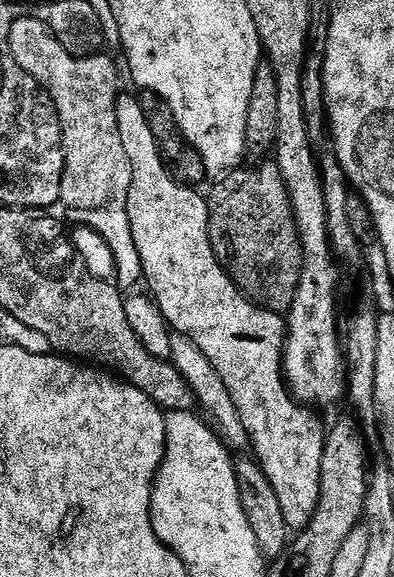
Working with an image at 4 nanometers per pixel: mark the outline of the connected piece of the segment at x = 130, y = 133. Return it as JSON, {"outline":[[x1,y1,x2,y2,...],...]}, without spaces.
{"outline":[[120,93,115,100,115,107,121,145,124,146,129,164,133,168,133,184,129,188,125,209,129,216,129,228,133,228,133,244,137,244,137,256,141,256,142,281,145,286,147,282,146,289,163,313,168,327,174,333,186,334,189,340,193,340,193,344,201,348,209,364,213,364,217,376,225,380,225,388,229,388,229,396,233,396,233,404,237,404,237,412,247,433,250,449,255,449,254,461,265,472,269,484,273,484,273,492,277,492,281,516,285,516,288,531,304,530,315,515,319,503,325,426,311,415,314,413,310,409,304,408,291,397,283,381,284,319,276,311,256,306,223,271,223,265,213,252,211,237,207,231,207,198,199,195,198,189,182,186,173,180,173,176,169,176,159,158,157,140,153,140,153,132,149,132,149,124,145,120,145,112,141,112,138,97,134,93]]}

